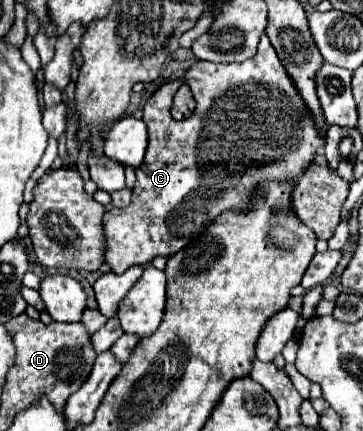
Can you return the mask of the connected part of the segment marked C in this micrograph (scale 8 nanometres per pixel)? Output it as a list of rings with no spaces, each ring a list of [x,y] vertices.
[[[264,34],[254,58],[234,64],[216,64],[196,60],[190,74],[190,90],[196,100],[196,110],[190,118],[176,122],[170,116],[170,106],[182,80],[162,84],[144,106],[144,122],[148,126],[148,148],[140,168],[136,168],[136,184],[132,188],[132,202],[126,208],[112,208],[102,218],[106,236],[104,262],[114,274],[126,272],[130,266],[150,264],[156,256],[172,256],[194,238],[224,210],[246,210],[254,202],[254,194],[264,180],[298,180],[310,166],[322,138],[314,128],[312,116],[302,98],[294,90],[290,76],[278,60],[268,36]]]

